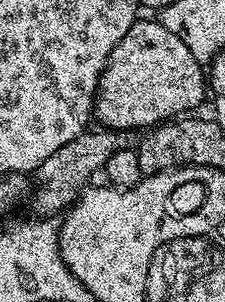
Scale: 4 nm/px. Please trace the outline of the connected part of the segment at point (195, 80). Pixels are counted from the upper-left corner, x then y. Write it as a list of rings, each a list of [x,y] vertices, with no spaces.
[[[137,20],[118,40],[110,52],[94,99],[94,118],[101,127],[109,130],[138,130],[175,120],[189,112],[196,112],[206,102],[206,74],[202,64],[158,20]]]

